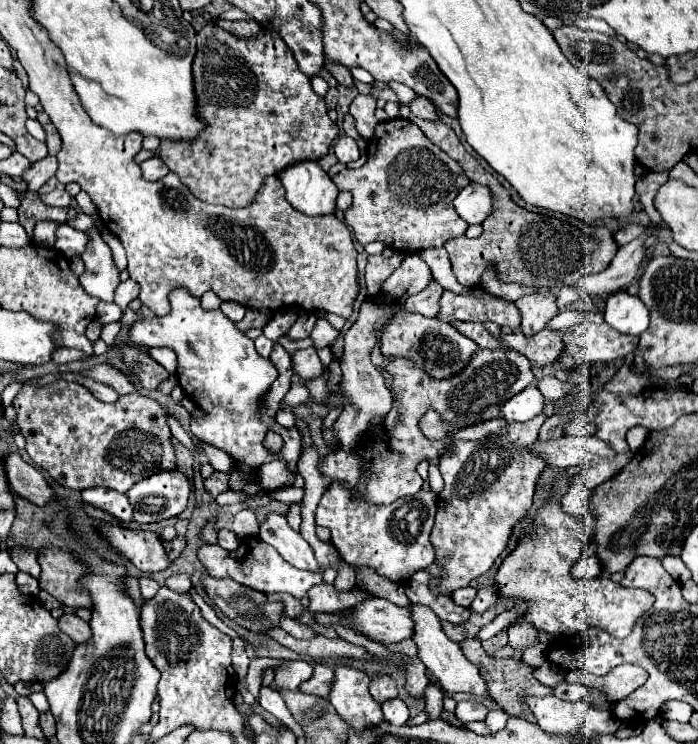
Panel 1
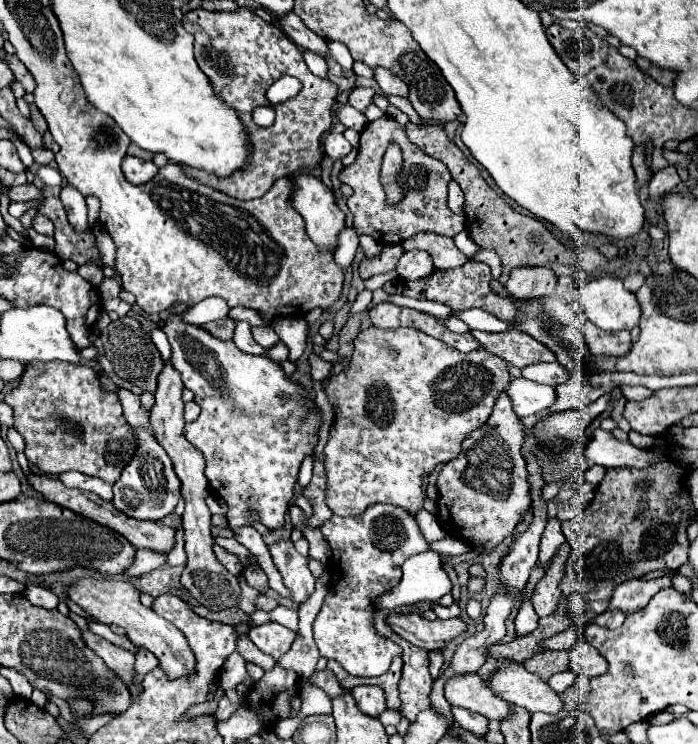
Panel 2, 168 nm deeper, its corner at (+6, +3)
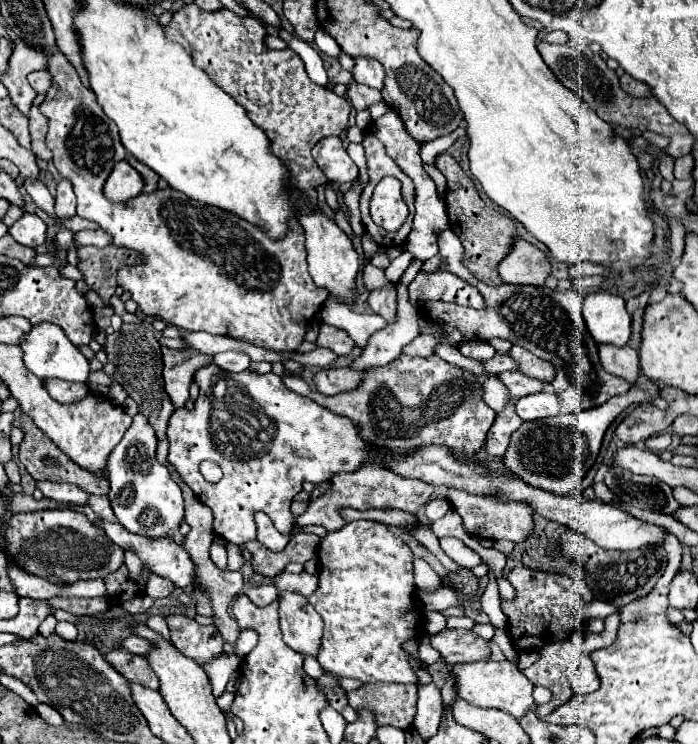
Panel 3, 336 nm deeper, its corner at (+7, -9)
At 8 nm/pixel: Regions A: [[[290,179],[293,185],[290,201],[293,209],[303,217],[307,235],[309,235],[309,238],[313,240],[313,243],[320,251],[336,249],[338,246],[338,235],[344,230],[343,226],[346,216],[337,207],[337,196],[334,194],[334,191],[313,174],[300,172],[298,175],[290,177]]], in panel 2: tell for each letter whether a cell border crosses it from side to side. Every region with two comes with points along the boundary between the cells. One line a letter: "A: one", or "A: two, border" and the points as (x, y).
A: one

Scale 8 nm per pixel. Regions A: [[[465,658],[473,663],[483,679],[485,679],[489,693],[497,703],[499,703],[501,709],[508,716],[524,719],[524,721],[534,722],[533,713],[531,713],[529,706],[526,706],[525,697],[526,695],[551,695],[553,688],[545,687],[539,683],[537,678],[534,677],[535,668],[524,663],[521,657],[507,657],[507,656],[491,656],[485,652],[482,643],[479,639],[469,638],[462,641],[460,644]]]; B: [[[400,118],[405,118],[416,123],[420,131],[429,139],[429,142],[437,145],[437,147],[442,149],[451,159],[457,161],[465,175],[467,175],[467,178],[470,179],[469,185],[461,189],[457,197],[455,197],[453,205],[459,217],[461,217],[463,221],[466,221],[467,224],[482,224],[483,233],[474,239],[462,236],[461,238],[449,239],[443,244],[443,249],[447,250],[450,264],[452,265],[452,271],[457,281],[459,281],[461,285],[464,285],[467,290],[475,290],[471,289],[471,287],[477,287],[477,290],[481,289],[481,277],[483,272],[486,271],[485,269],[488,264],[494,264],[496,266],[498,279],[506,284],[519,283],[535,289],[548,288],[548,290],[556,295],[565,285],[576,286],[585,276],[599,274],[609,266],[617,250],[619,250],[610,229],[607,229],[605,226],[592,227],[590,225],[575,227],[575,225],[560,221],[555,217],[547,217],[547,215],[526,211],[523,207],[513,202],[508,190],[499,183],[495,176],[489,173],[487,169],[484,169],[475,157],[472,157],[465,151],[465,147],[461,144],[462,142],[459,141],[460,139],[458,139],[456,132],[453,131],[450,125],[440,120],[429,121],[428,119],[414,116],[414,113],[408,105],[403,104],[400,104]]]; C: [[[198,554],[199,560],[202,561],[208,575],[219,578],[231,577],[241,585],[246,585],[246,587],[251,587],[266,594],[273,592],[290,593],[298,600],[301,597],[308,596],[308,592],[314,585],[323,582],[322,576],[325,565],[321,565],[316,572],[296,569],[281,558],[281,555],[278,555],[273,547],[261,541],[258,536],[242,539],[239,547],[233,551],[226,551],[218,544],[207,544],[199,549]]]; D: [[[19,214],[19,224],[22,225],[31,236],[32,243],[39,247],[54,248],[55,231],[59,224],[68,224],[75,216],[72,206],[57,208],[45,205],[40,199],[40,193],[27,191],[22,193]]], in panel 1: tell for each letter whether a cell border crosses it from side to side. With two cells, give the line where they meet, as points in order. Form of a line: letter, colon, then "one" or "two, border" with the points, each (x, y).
A: one
B: two, border (470, 182), (483, 184), (490, 193), (490, 213), (482, 221), (482, 224)
C: one
D: two, border (59, 223), (50, 219), (39, 220), (34, 225), (31, 237)

